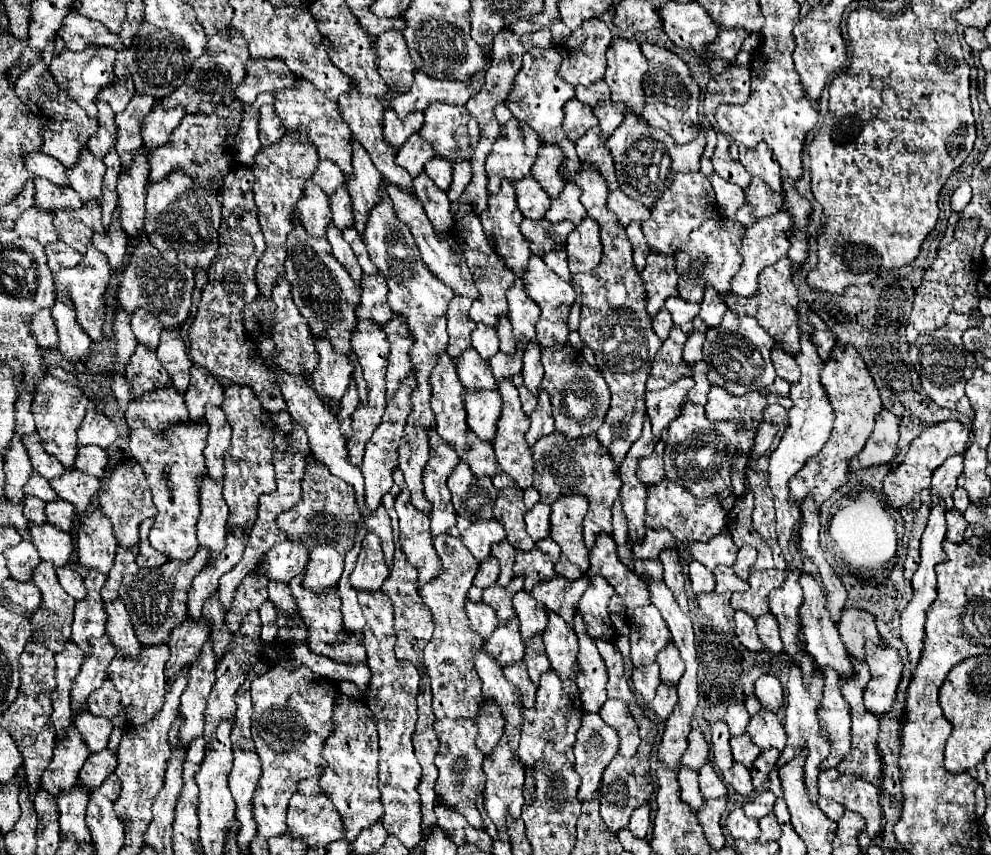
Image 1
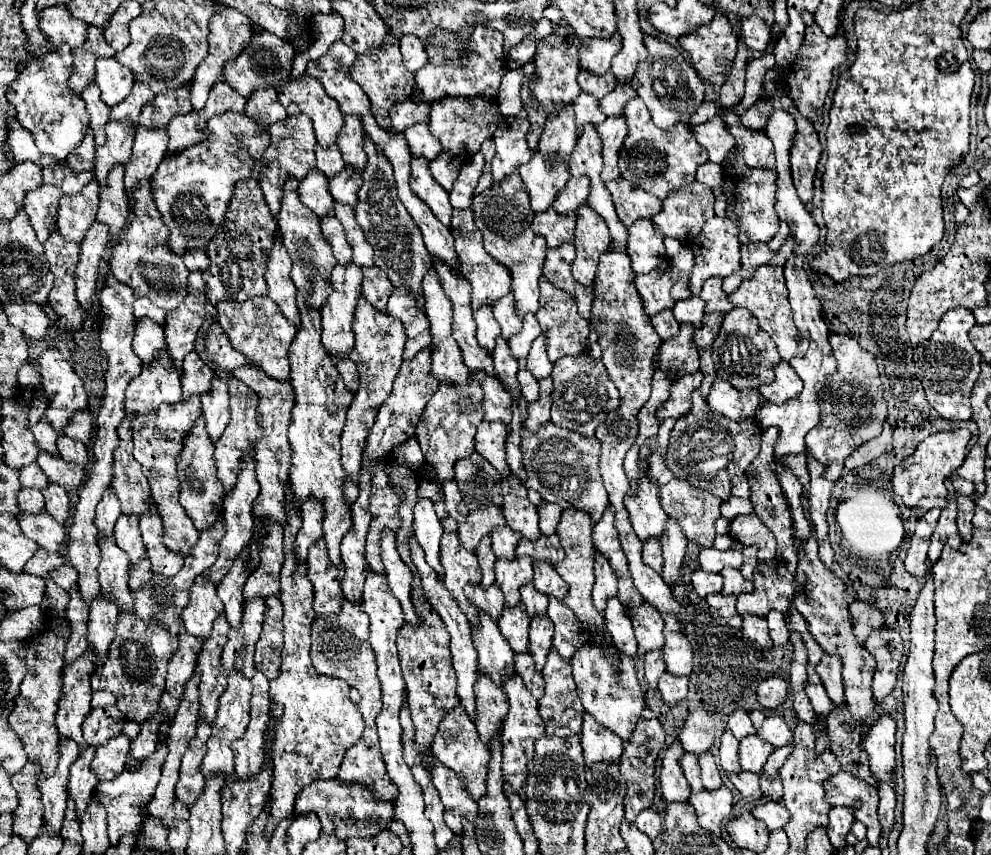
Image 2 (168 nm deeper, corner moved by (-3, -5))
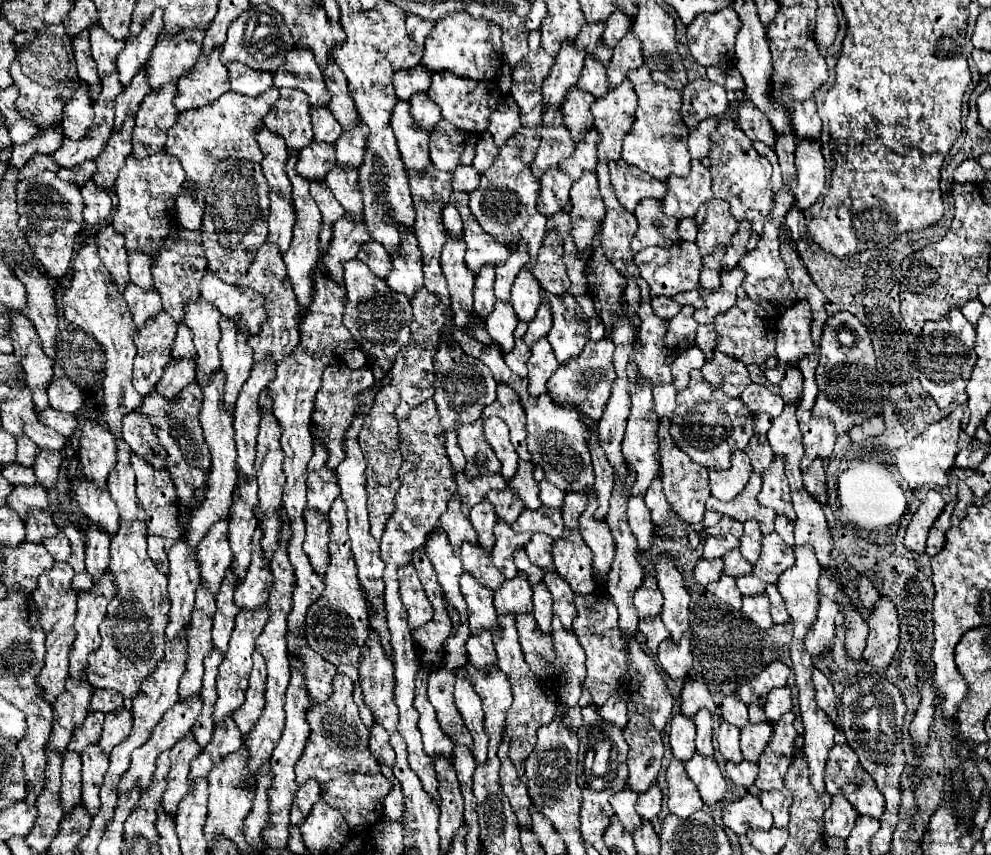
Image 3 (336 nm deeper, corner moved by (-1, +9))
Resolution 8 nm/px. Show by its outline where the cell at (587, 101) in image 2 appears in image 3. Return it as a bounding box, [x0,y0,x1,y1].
[578,60,608,98]

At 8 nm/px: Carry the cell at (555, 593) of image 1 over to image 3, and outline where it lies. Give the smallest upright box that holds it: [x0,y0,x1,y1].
[526,534,552,570]

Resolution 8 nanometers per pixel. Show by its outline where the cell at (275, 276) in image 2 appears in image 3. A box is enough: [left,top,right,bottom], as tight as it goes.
[268,192,294,254]

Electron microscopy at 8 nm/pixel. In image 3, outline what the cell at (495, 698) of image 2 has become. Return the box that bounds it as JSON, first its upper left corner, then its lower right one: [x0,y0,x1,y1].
[466,632,496,674]

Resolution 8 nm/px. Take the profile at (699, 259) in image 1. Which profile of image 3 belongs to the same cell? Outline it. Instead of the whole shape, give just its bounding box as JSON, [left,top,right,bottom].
[694,200,738,256]

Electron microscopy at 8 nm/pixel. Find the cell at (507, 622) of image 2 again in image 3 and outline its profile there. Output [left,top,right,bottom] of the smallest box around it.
[494,574,532,616]

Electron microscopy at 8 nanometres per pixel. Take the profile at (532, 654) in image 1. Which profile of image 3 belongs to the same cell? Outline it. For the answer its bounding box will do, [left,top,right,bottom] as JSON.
[532,584,552,634]

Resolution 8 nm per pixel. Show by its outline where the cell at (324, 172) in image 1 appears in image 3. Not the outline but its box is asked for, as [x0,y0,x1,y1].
[312,108,342,144]

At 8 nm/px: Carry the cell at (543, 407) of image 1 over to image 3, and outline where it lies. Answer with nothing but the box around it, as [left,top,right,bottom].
[528,338,558,396]

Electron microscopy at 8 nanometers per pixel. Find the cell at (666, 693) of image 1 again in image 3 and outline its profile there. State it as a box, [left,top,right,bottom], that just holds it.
[658,632,692,682]

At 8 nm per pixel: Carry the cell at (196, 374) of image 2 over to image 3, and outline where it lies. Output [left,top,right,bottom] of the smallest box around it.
[172,324,196,360]

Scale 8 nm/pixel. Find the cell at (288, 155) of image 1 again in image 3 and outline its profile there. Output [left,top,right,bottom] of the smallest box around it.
[264,88,312,150]

